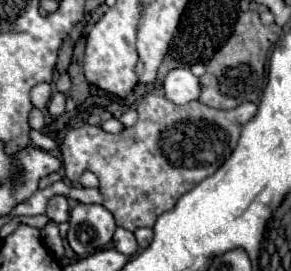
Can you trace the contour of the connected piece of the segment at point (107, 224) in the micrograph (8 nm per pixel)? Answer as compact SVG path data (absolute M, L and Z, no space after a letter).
M78 203L70 211L68 243L78 255L90 255L106 247L116 231L114 215L104 205Z

